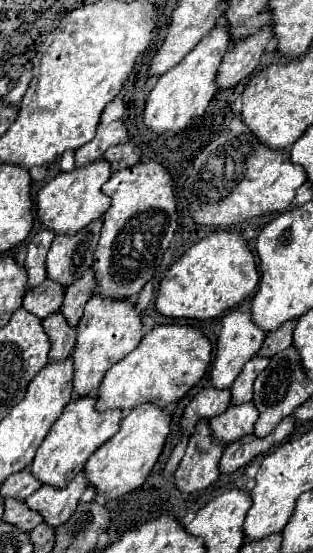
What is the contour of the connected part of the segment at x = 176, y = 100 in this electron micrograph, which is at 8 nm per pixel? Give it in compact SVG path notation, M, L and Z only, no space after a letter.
M216 25L200 43L196 49L192 49L178 65L174 65L170 71L166 71L154 89L150 91L144 107L144 125L158 137L164 137L166 133L180 133L184 127L188 127L194 119L202 117L208 103L212 101L216 93L214 75L216 69L228 51L228 35L224 35L224 27Z

